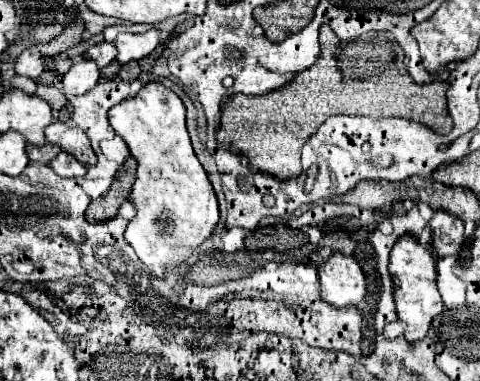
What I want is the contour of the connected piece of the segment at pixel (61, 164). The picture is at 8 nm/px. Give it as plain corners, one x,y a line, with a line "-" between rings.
60,152
52,162
50,162
52,170
62,176
62,178
70,178
70,176
84,176
86,174
86,166
80,164
78,160
74,160
70,154

